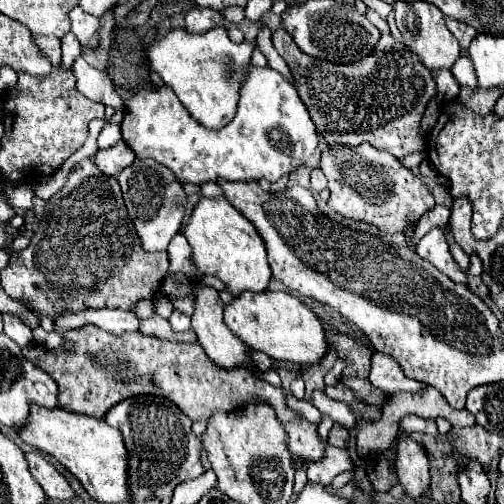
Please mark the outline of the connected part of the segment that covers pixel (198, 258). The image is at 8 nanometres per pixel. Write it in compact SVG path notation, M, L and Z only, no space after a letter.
M201 197L183 235L187 237L193 255L191 263L203 273L219 277L225 283L225 291L239 297L243 291L263 293L269 289L271 269L267 263L265 241L251 221L247 221L241 211L237 211L227 199L207 199Z

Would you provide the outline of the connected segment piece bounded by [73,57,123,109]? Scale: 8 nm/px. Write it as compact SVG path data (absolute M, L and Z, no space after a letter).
M79 57L73 63L73 75L77 79L77 89L81 89L81 93L87 99L99 101L103 105L111 105L115 109L121 109L123 107L123 101L117 95L117 91L113 89L111 79L105 73L93 69L83 57Z

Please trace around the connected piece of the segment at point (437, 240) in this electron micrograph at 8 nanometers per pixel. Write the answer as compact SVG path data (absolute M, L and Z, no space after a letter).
M431 229L417 245L417 253L429 261L431 265L435 265L439 271L443 271L447 277L451 277L455 283L465 283L465 273L461 273L455 267L455 261L451 257L447 239L443 229Z

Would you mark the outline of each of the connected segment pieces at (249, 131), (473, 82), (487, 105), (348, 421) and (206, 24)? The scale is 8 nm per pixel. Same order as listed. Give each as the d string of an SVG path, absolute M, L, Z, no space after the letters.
M249 67L249 77L245 85L241 87L237 115L223 129L211 131L203 127L199 121L191 117L191 113L183 107L183 103L177 99L177 95L173 95L169 87L161 87L155 91L139 91L133 95L133 99L129 101L121 131L123 131L123 141L135 151L137 157L141 159L153 157L155 161L173 169L173 173L183 183L193 183L193 185L203 185L209 181L219 183L221 179L225 181L267 179L275 183L279 177L305 165L305 161L309 161L319 147L319 133L309 117L309 111L301 103L297 89L281 73L269 67L265 69Z
M461 55L461 59L451 67L451 73L461 87L469 87L471 91L477 89L477 79L473 77L473 65L469 65L469 57Z
M461 89L459 99L465 107L475 111L477 115L489 115L493 111L495 101L501 97L501 89L477 89L477 93L469 93L469 89Z
M313 391L311 401L313 401L313 405L321 411L321 415L331 417L333 423L343 425L343 427L349 429L349 431L357 425L357 417L351 413L351 409L349 409L345 403L341 403L341 401L329 399L323 391Z
M193 7L185 17L185 29L191 33L205 33L205 31L221 27L221 25L223 25L223 15L217 13L215 9Z

